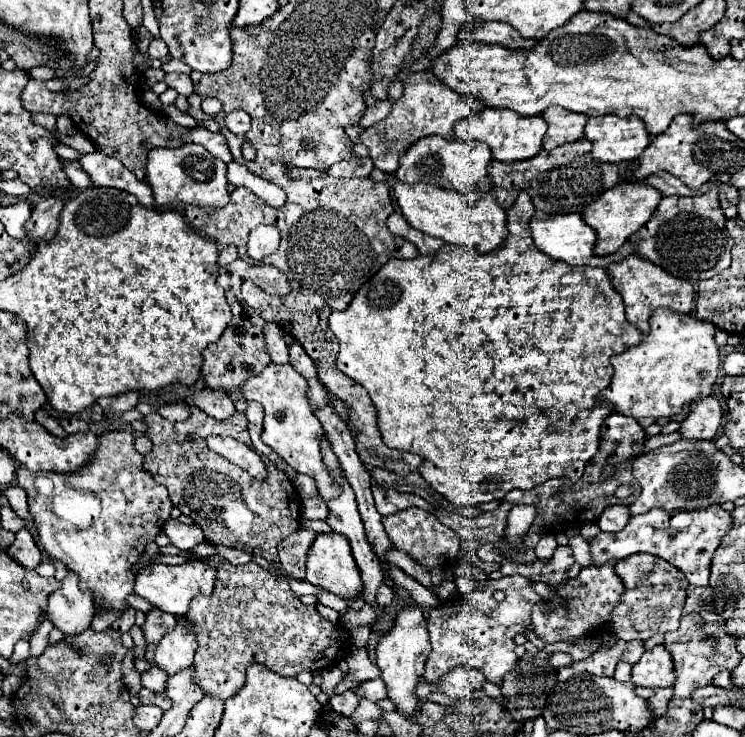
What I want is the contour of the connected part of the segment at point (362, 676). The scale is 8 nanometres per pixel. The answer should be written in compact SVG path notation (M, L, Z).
M352 649L352 651L346 655L346 663L348 663L348 667L350 667L350 671L346 673L344 683L340 683L340 685L335 688L335 694L337 695L344 693L346 689L350 689L352 681L368 681L368 679L380 677L380 669L368 659L366 649Z

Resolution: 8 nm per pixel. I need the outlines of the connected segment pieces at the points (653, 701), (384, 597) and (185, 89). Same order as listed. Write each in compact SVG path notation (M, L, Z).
M656 689L656 693L648 699L648 707L652 707L652 713L656 717L662 717L666 713L670 699L672 699L672 689Z
M380 585L378 587L378 593L376 593L376 603L380 605L380 607L388 607L390 603L394 601L394 591L392 591L392 587L388 587L388 585Z
M168 73L164 81L166 81L168 87L176 89L184 97L190 97L194 93L194 83L192 83L190 75L184 75L184 73Z

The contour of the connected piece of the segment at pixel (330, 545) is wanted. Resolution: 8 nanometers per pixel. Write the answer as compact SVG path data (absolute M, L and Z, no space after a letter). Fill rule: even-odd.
M334 531L316 535L314 543L310 545L308 559L306 559L306 581L328 589L330 593L334 593L342 599L352 599L354 595L358 595L362 591L362 579L360 579L358 567L352 559L348 539L344 539L344 535L338 535Z

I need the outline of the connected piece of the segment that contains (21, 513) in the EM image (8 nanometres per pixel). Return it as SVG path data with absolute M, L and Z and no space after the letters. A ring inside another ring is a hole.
M8 487L4 495L8 497L8 503L16 511L18 517L22 517L24 521L32 521L30 511L28 511L28 503L26 503L26 491L24 489L20 489L20 487Z

